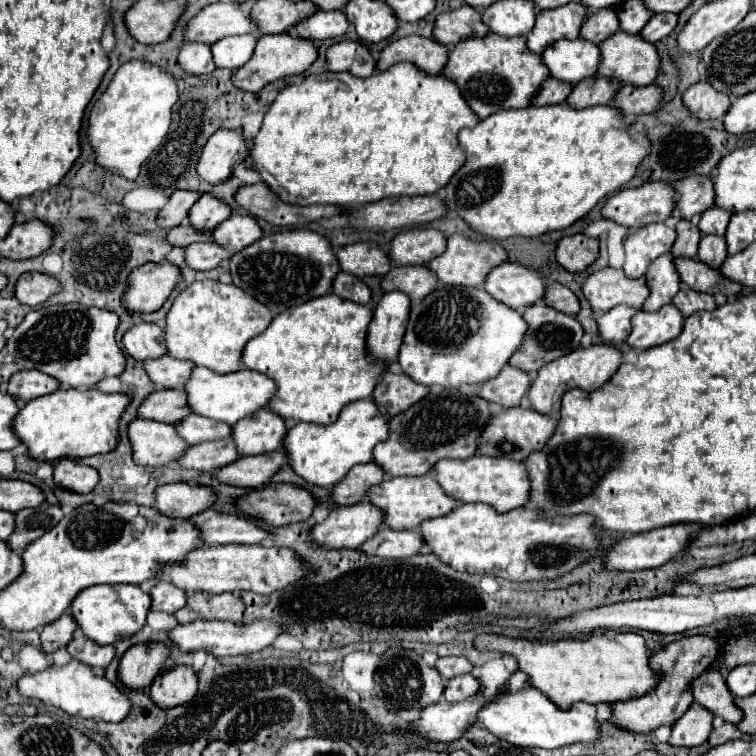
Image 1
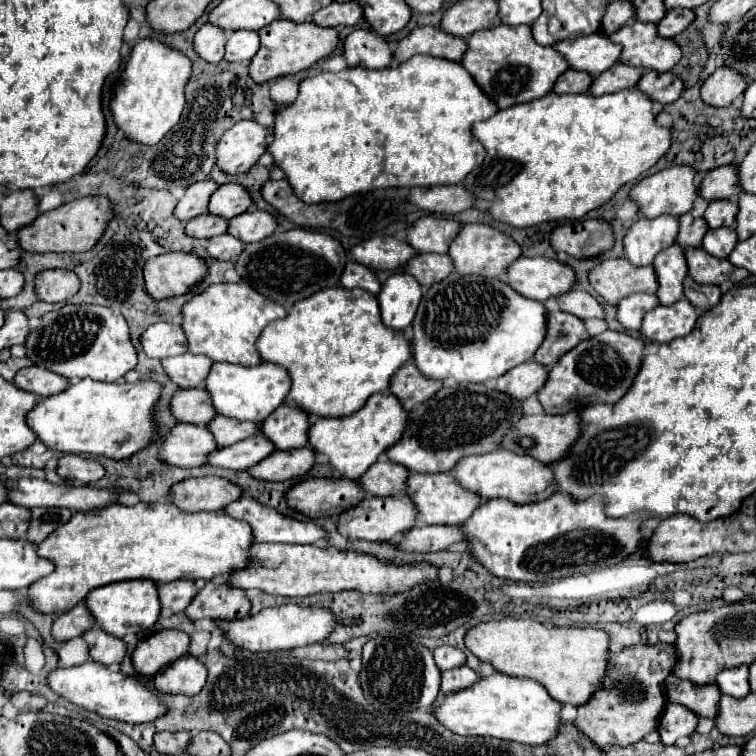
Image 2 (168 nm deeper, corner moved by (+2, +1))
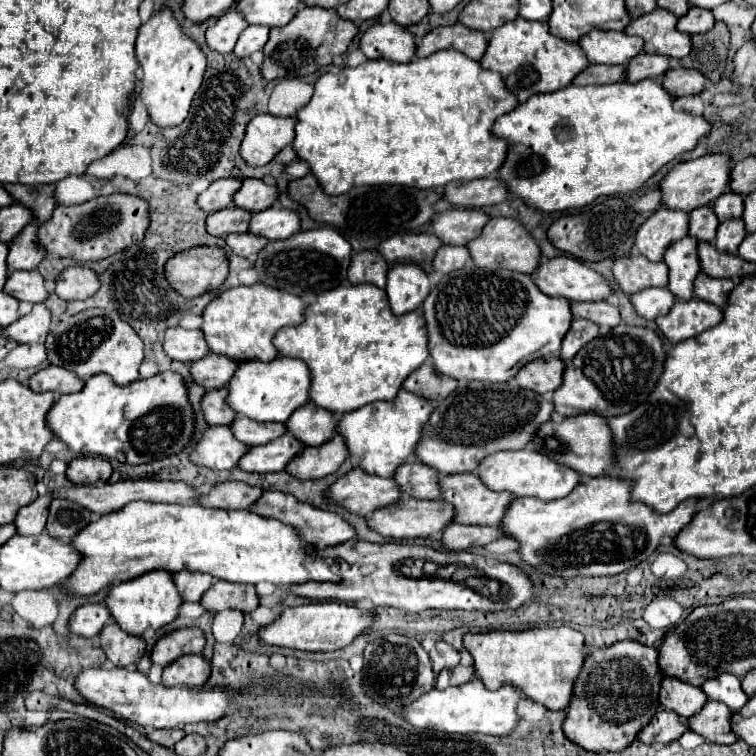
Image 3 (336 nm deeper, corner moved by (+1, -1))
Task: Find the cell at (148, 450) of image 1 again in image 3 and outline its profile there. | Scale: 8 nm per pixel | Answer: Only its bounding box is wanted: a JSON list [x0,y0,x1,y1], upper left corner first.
[190,426,248,470]

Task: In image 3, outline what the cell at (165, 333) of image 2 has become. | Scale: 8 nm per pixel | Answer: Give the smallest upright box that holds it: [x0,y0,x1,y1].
[164,326,210,362]

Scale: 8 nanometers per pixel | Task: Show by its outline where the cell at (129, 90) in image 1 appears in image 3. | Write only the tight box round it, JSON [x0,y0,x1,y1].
[136,10,206,128]

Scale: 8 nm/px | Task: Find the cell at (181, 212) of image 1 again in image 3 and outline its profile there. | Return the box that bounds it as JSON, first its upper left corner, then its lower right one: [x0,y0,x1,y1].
[198,180,242,214]

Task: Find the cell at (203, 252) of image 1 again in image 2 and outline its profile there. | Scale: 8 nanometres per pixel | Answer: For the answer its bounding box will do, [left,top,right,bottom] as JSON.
[207,234,245,260]

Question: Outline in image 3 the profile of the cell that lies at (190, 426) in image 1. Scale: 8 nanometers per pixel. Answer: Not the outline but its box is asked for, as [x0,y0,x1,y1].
[230,418,286,446]

